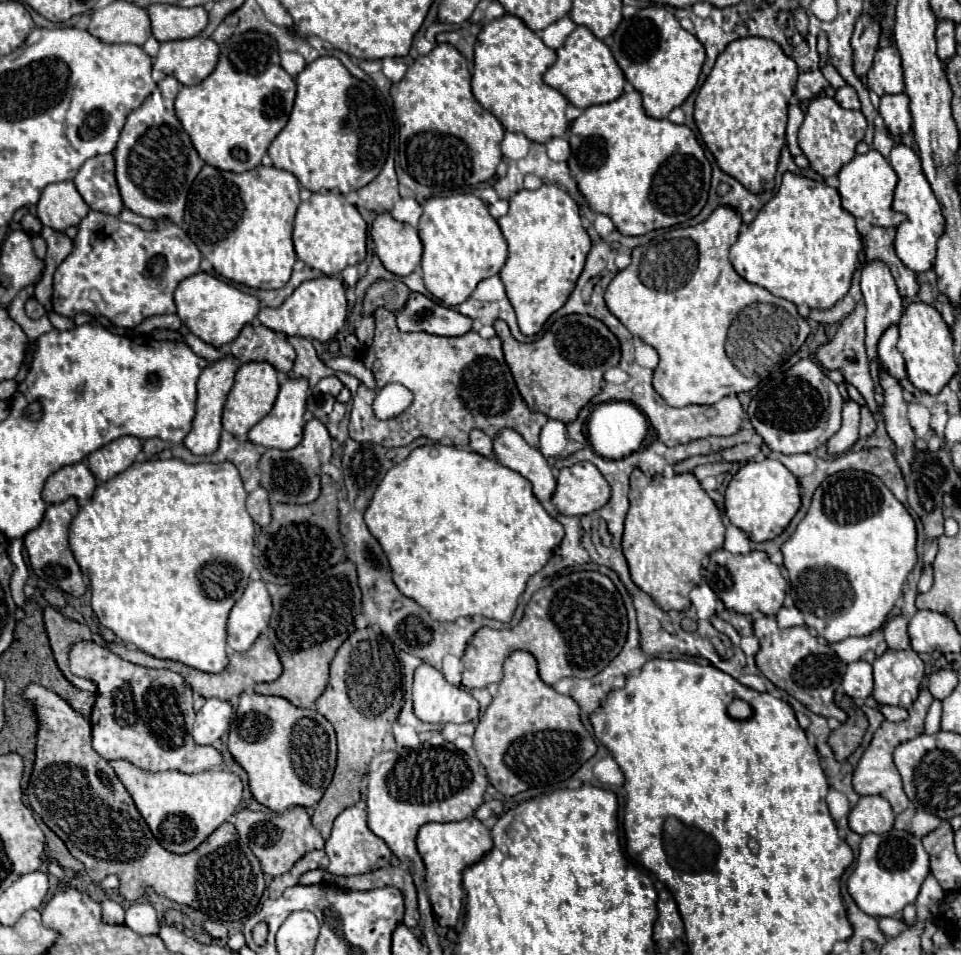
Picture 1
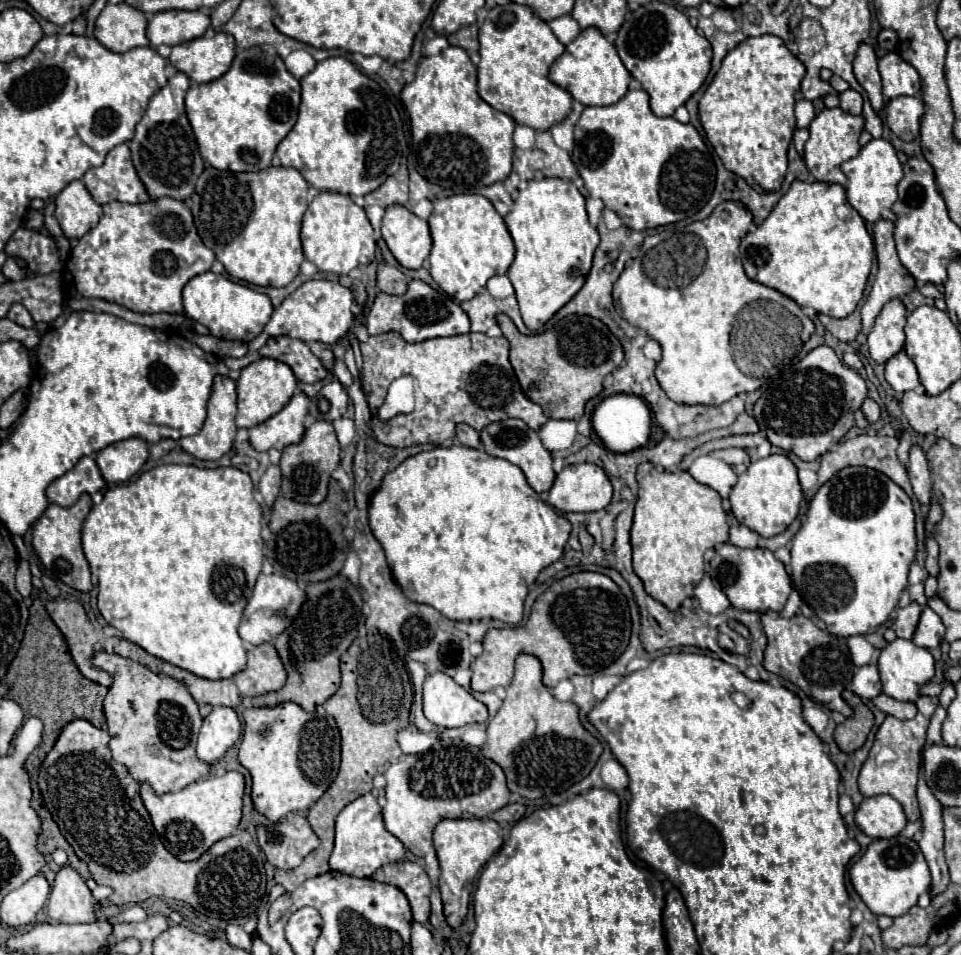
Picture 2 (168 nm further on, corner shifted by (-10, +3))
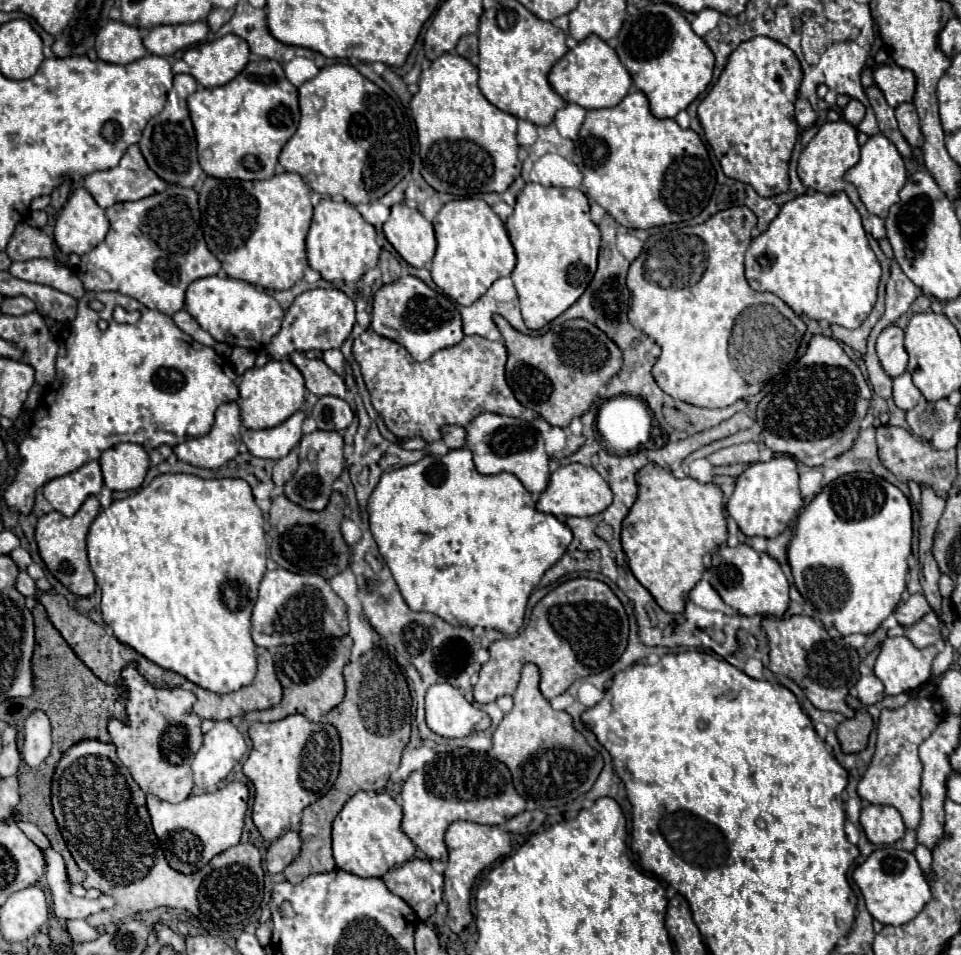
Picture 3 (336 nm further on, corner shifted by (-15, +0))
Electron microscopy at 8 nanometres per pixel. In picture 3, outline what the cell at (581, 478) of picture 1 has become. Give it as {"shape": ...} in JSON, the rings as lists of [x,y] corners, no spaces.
{"shape":[[[570,463],[564,467],[558,467],[548,481],[548,487],[544,493],[540,493],[536,501],[536,509],[542,513],[550,513],[554,517],[590,517],[596,513],[602,513],[612,503],[612,491],[608,483],[600,477],[600,473],[594,467],[586,467],[580,463]]]}

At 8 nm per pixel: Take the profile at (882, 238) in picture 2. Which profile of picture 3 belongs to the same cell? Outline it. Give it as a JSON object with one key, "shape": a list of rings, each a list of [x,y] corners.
{"shape":[[[836,121],[836,123],[826,123],[820,127],[820,131],[816,133],[816,137],[806,145],[806,149],[802,151],[800,159],[798,159],[798,177],[800,181],[812,189],[812,191],[820,191],[820,193],[836,193],[836,191],[844,191],[850,201],[854,203],[854,207],[858,209],[858,213],[862,215],[862,225],[866,229],[866,233],[870,233],[874,239],[882,239],[886,237],[886,229],[884,229],[884,221],[876,215],[870,215],[860,197],[858,197],[858,191],[854,185],[850,185],[848,181],[844,181],[844,173],[854,167],[860,159],[860,145],[856,141],[856,129],[846,123],[846,121]]]}

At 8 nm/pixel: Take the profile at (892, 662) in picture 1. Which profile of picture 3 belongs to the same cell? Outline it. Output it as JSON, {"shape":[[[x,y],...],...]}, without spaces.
{"shape":[[[886,637],[874,663],[874,675],[882,681],[886,695],[900,695],[930,679],[936,647],[916,649],[908,637]]]}

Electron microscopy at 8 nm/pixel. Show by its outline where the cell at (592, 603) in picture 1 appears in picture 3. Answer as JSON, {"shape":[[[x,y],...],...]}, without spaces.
{"shape":[[[570,579],[536,603],[530,623],[520,635],[492,643],[490,659],[482,665],[480,679],[474,685],[474,701],[492,703],[502,695],[512,695],[524,663],[534,663],[540,669],[540,691],[546,699],[552,699],[562,695],[576,679],[608,669],[624,653],[626,643],[628,617],[612,589],[596,579]]]}

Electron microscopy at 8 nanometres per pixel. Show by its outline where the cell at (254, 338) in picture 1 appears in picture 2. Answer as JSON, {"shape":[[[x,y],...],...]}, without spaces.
{"shape":[[[287,336],[269,338],[259,348],[259,354],[285,362],[293,370],[293,374],[301,382],[307,382],[307,384],[323,380],[325,374],[327,374],[321,360],[301,340],[293,340],[293,338],[287,338]]]}

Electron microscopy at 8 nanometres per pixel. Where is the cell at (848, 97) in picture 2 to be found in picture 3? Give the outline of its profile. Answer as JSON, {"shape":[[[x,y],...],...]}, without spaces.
{"shape":[[[850,99],[850,103],[848,103],[846,109],[844,109],[844,119],[846,119],[850,125],[858,127],[858,123],[864,119],[864,105],[862,105],[860,101],[856,101],[856,99]]]}

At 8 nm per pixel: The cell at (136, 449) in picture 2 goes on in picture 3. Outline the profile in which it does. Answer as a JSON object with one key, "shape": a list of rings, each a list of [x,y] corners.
{"shape":[[[118,443],[102,453],[100,467],[108,489],[134,491],[144,483],[150,459],[142,445]]]}

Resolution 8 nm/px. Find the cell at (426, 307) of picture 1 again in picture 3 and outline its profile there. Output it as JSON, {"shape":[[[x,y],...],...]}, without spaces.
{"shape":[[[402,275],[394,283],[382,285],[374,293],[374,331],[406,347],[416,361],[430,359],[436,351],[462,341],[462,319],[456,305],[442,293],[430,289],[424,281],[412,275]]]}

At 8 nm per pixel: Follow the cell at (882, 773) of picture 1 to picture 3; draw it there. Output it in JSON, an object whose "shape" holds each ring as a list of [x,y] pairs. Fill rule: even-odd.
{"shape":[[[914,697],[900,709],[882,709],[878,721],[878,743],[876,753],[858,783],[858,795],[866,803],[874,805],[892,805],[900,811],[906,829],[918,829],[920,823],[920,775],[922,763],[918,759],[918,747],[926,741],[938,723],[945,716],[943,704],[939,698]],[[890,757],[892,765],[884,767],[882,759]]]}

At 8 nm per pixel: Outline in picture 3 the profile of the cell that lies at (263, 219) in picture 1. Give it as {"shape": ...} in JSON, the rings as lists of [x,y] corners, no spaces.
{"shape":[[[296,173],[274,175],[264,181],[238,181],[238,179],[214,179],[206,177],[200,189],[200,211],[204,239],[212,255],[222,263],[222,269],[232,279],[242,279],[264,289],[290,289],[302,279],[306,261],[304,239],[312,221],[310,189]]]}

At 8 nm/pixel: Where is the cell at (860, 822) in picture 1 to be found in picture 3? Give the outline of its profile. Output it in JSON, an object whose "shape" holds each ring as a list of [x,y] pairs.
{"shape":[[[866,805],[860,813],[860,825],[874,845],[892,845],[906,831],[900,813],[888,805]]]}

